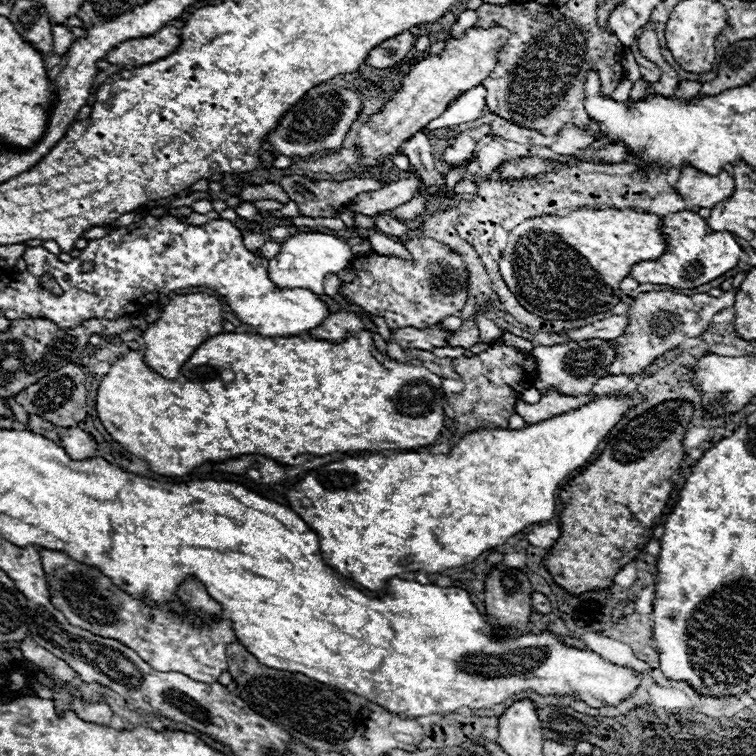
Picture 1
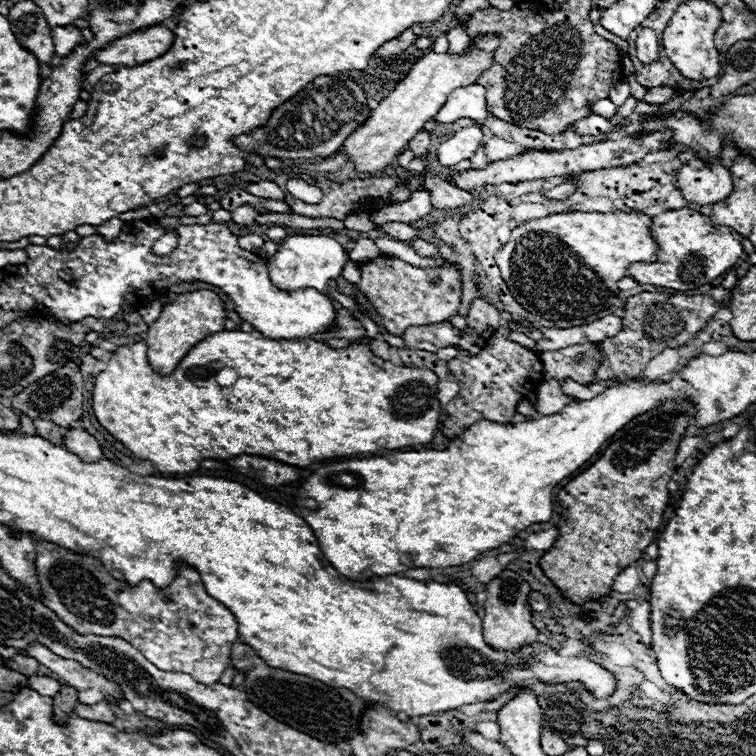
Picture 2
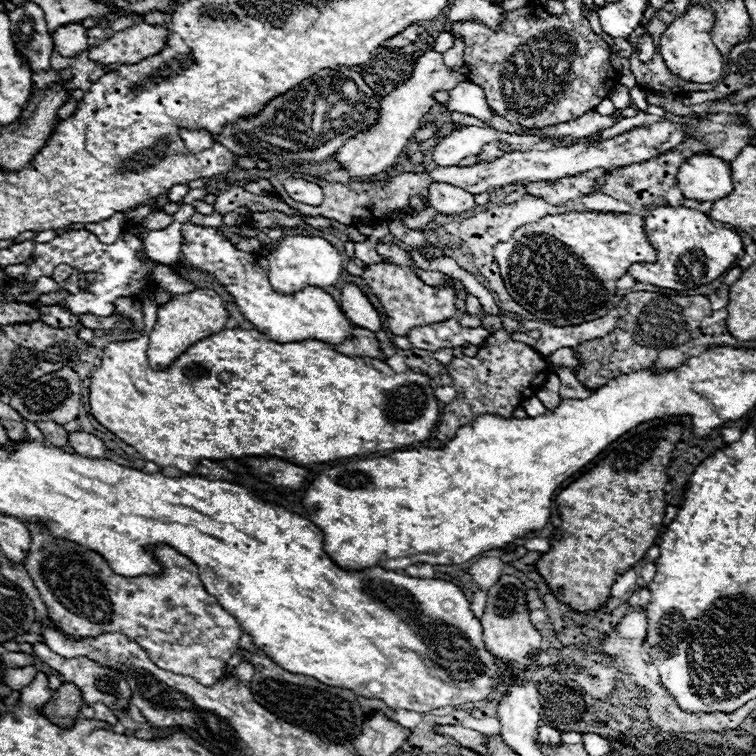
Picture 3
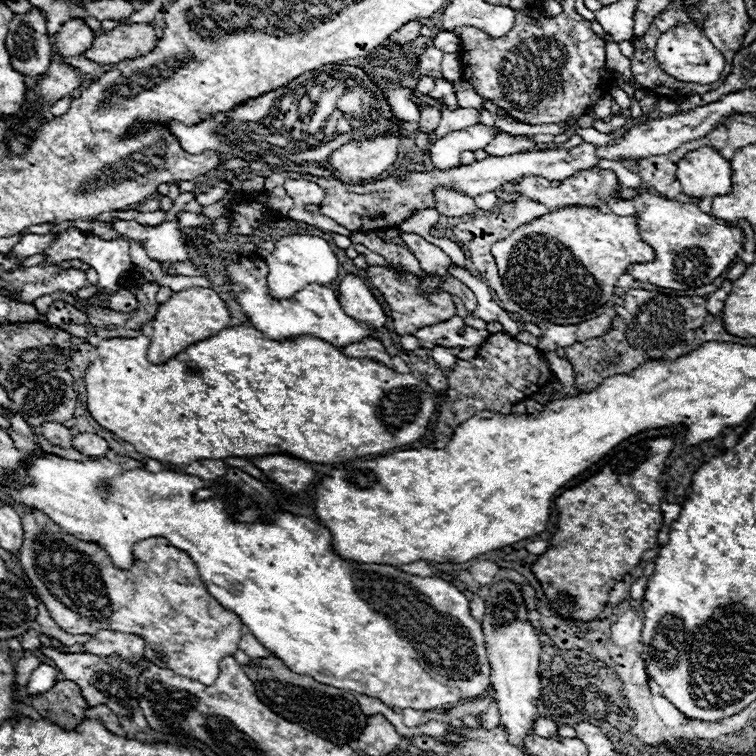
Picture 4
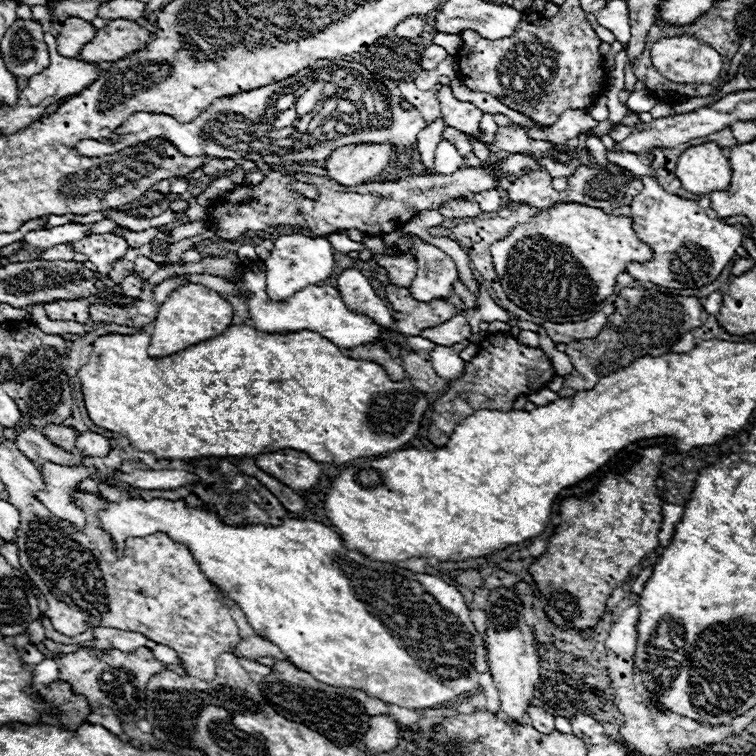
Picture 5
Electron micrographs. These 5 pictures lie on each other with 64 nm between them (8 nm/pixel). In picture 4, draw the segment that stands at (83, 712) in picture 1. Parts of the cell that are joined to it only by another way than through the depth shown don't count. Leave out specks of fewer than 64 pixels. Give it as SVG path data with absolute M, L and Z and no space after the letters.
M104 704L94 706L94 708L88 708L88 710L86 710L86 718L92 718L92 720L102 722L102 724L112 732L112 734L118 734L118 730L120 730L118 716L116 716L110 708L106 708Z

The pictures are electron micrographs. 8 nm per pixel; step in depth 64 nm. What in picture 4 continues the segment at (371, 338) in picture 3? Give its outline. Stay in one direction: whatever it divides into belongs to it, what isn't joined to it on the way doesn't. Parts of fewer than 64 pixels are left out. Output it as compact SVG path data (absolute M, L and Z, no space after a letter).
M372 336L366 338L366 340L362 340L362 342L358 342L358 344L354 344L354 346L352 344L346 346L344 348L344 354L346 356L352 356L352 358L372 358L376 362L382 362L390 370L394 370L394 364L390 360L390 354L384 350L382 342L376 340L376 338L372 338Z

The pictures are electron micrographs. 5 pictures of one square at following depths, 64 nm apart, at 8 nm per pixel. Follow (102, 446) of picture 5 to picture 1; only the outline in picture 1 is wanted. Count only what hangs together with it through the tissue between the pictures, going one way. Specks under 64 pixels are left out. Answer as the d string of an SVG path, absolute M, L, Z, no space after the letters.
M60 428L60 446L78 460L90 460L96 456L96 442L80 428Z

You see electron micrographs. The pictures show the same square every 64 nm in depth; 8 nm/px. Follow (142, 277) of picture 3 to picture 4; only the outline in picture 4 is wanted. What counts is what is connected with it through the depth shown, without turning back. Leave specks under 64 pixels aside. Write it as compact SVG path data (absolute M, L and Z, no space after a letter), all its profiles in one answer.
M66 230L60 234L60 238L44 252L48 258L44 264L54 264L54 262L64 262L64 260L74 260L80 258L84 264L90 264L94 270L98 270L98 284L106 288L108 292L104 294L114 294L120 288L124 288L124 278L122 272L128 272L132 262L130 262L130 242L124 238L114 238L114 240L102 240L96 234L88 234L82 230Z

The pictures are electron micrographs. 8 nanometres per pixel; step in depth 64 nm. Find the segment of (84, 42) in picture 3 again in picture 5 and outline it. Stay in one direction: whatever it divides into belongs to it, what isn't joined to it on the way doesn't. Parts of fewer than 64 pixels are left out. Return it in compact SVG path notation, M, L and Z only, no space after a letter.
M66 20L58 32L58 52L60 56L68 56L68 58L76 58L82 44L92 40L92 36L96 34L96 28L86 22L86 20Z

